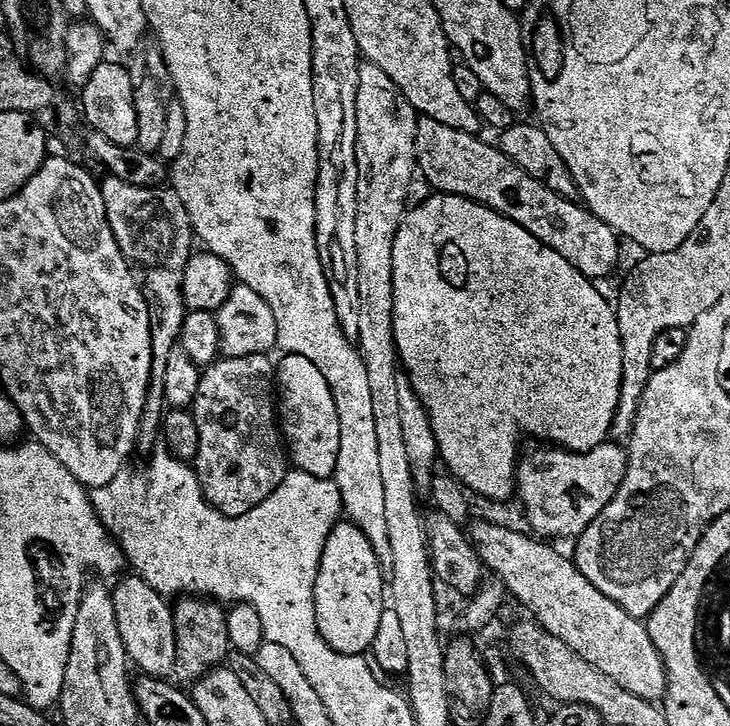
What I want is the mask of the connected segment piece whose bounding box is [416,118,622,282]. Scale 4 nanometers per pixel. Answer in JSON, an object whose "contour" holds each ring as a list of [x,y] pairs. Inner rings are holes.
{"contour":[[[421,119],[420,129],[416,135],[416,158],[419,175],[425,176],[436,187],[433,189],[437,193],[465,196],[468,200],[476,200],[487,208],[493,208],[500,216],[513,220],[518,226],[534,234],[534,238],[541,240],[547,248],[562,254],[562,258],[566,258],[570,266],[574,266],[589,280],[600,282],[603,276],[608,276],[615,270],[616,263],[620,260],[622,240],[611,226],[599,220],[593,212],[589,212],[575,199],[559,196],[556,192],[550,191],[543,180],[535,180],[533,176],[523,172],[512,159],[500,151],[499,147],[486,143],[479,135],[442,126],[442,122]]]}

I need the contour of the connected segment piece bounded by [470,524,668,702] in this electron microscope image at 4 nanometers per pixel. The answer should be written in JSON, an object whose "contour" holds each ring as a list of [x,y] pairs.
{"contour":[[[476,524],[472,532],[470,528],[471,542],[485,569],[503,582],[512,600],[532,611],[531,619],[554,634],[554,638],[566,642],[590,666],[602,670],[606,678],[614,678],[618,686],[630,690],[630,694],[653,702],[663,701],[668,691],[668,673],[645,621],[635,620],[622,606],[606,598],[569,557],[567,560],[562,553],[555,552],[551,543],[528,536],[500,524]]]}

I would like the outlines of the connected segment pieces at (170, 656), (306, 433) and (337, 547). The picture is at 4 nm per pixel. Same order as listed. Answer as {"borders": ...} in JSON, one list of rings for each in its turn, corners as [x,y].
{"borders":[[[[128,574],[124,578],[117,588],[111,589],[111,593],[114,614],[118,614],[118,634],[122,634],[128,659],[135,667],[137,664],[141,668],[139,671],[145,676],[171,677],[176,666],[173,605],[139,576]]],[[[285,355],[283,359],[284,361],[279,361],[278,364],[278,423],[282,439],[286,445],[286,455],[299,471],[306,474],[314,474],[314,478],[335,477],[336,467],[338,466],[338,450],[342,447],[342,426],[338,423],[338,405],[334,402],[334,394],[330,394],[330,382],[326,382],[326,377],[322,374],[322,370],[318,370],[318,366],[314,366],[314,362],[310,362],[310,358]]],[[[341,522],[334,526],[322,554],[314,602],[318,630],[338,654],[364,656],[371,649],[386,607],[386,573],[380,569],[374,546],[357,524]]]]}

